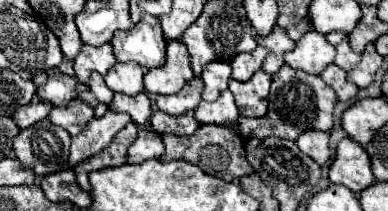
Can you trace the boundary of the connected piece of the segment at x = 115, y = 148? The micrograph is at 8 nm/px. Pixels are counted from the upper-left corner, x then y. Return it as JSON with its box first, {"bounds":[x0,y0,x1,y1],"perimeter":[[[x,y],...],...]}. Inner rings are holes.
{"bounds":[73,123,137,191],"perimeter":[[[129,123],[123,131],[119,131],[119,135],[115,135],[115,139],[97,155],[81,161],[73,171],[77,175],[77,183],[79,187],[83,187],[85,191],[91,191],[91,183],[89,183],[89,173],[97,171],[97,169],[105,169],[105,167],[119,167],[127,163],[127,149],[129,145],[137,139],[137,125]]]}

